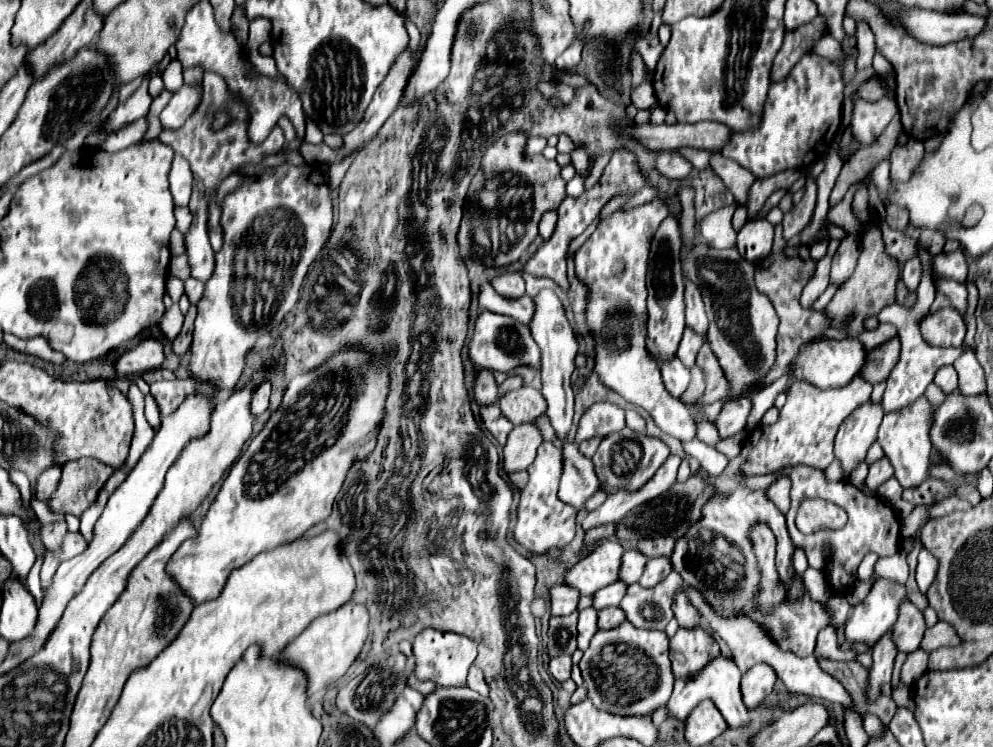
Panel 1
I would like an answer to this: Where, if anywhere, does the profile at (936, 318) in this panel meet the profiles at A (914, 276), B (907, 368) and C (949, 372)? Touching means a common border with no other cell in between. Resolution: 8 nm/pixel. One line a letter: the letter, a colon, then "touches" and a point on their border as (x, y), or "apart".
A: apart
B: touches (928, 342)
C: apart

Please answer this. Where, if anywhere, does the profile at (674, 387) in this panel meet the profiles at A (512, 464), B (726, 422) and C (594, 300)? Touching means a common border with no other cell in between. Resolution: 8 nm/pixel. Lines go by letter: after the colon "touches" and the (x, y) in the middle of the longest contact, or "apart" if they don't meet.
A: apart
B: apart
C: touches (666, 386)

